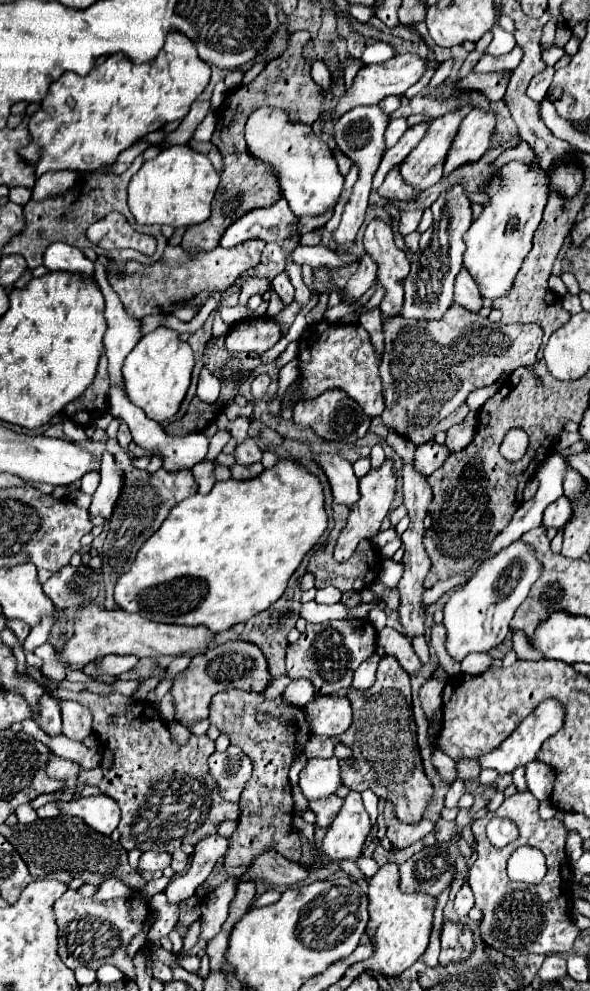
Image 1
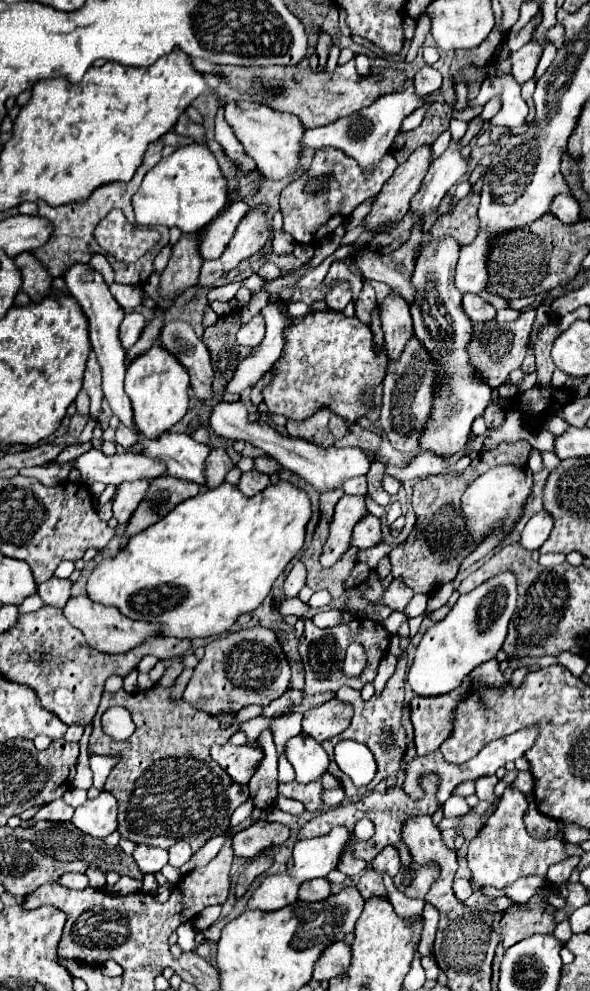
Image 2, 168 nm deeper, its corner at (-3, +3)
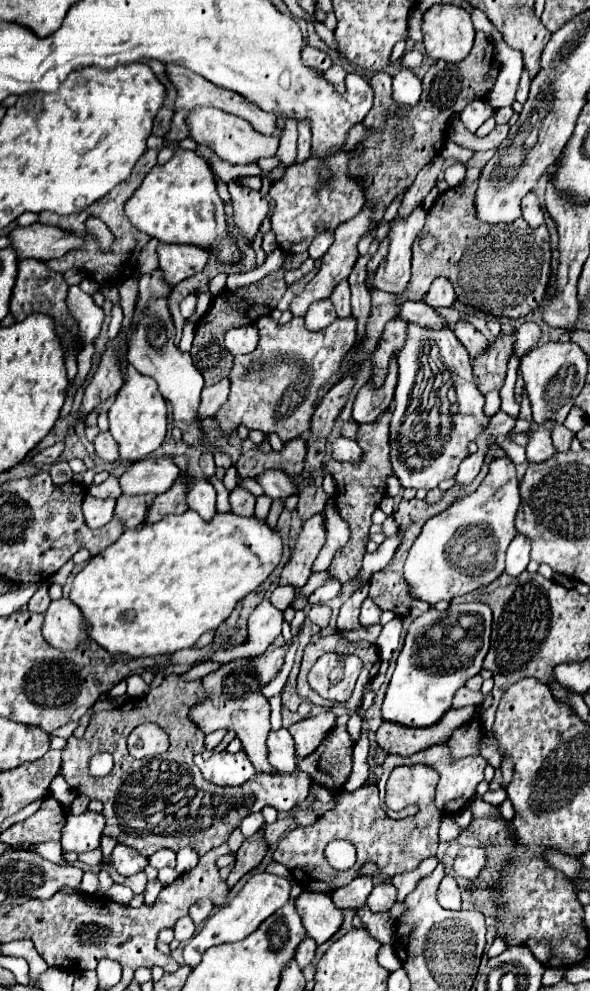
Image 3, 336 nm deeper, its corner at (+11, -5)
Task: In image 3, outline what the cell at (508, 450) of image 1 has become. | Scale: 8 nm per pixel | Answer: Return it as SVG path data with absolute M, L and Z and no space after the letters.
M526 322L516 330L516 354L522 356L540 340L540 328L534 322Z

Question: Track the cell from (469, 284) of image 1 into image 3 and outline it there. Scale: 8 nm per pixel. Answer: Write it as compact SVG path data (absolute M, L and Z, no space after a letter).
M468 322L454 324L454 336L468 350L470 358L480 356L480 352L484 352L484 348L488 348L488 340L472 324L468 324Z

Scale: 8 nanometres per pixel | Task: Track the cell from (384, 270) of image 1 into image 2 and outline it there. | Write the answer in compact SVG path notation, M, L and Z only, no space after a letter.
M390 290L390 294L380 304L380 316L388 358L398 358L404 350L406 340L412 336L412 318L406 300L402 300L394 290Z

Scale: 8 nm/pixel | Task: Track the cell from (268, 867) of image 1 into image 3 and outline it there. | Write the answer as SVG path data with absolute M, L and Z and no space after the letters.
M302 892L296 898L296 910L306 928L306 936L314 938L316 944L330 940L342 926L344 914L332 904L328 894Z

